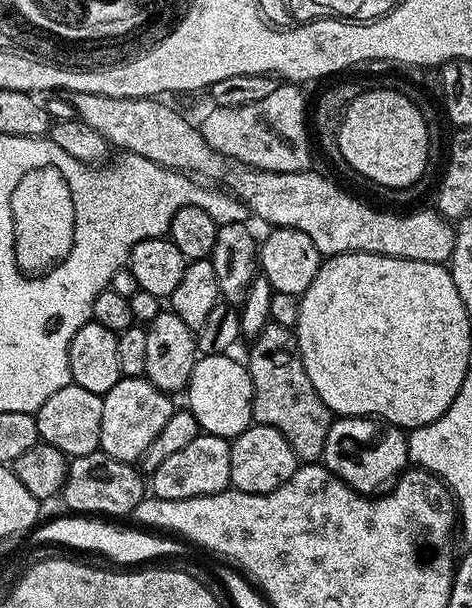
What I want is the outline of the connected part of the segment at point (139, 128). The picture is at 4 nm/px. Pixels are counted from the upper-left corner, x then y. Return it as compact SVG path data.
M68 92L67 98L69 103L73 106L73 115L78 119L82 119L87 125L91 125L91 129L95 129L95 133L99 133L103 138L108 140L110 146L115 148L118 152L128 153L130 155L138 155L139 157L147 157L147 161L155 161L159 165L163 165L172 171L180 171L190 177L196 177L201 181L208 181L213 185L220 185L228 194L235 199L240 199L254 216L258 215L263 222L269 223L270 228L286 227L287 229L299 229L299 233L307 233L307 237L311 237L311 241L315 241L315 249L319 249L322 256L328 257L331 255L344 255L347 251L370 251L376 255L390 255L396 259L410 259L411 261L423 261L424 263L439 263L442 265L448 264L453 257L453 246L455 245L455 227L450 220L442 217L436 210L430 211L413 211L410 215L396 215L393 211L376 211L373 207L368 207L361 199L356 199L353 195L348 195L343 188L337 183L332 183L325 175L320 175L316 169L308 171L292 171L291 173L283 173L282 171L261 171L258 167L249 167L246 163L238 159L227 157L223 153L219 153L215 149L211 149L211 145L207 145L205 138L201 136L200 130L196 126L193 127L176 111L173 107L168 107L165 101L157 97L150 97L147 99L132 99L131 97L103 97L99 93L75 93Z

